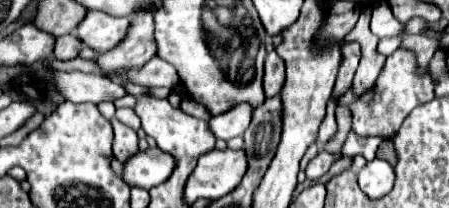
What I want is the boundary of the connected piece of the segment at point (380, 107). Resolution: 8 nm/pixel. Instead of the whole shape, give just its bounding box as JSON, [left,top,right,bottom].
[339,50,433,136]

